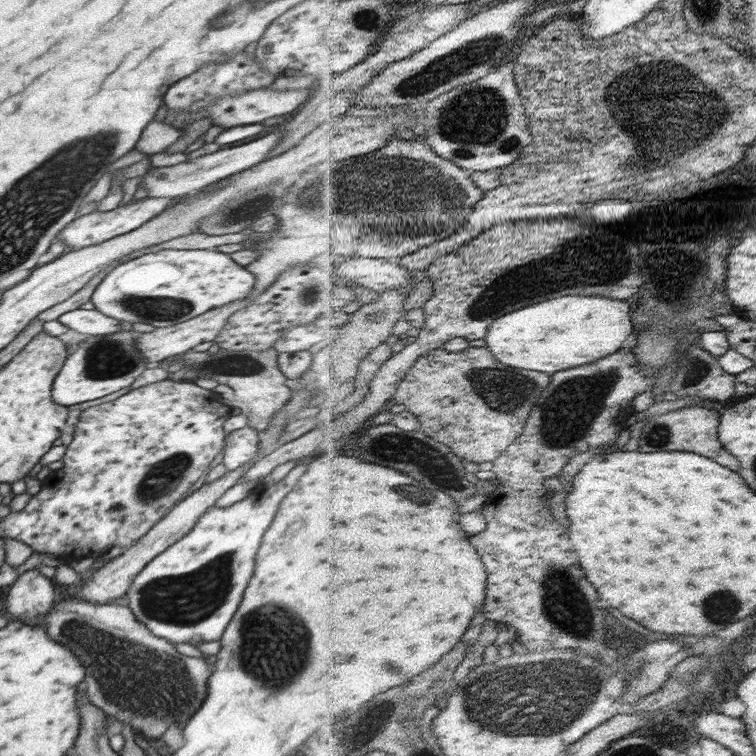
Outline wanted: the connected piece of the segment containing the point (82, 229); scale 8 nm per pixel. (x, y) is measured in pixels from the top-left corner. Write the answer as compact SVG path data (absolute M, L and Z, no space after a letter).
M147 197L142 200L134 200L126 206L120 206L110 212L94 211L91 214L79 215L72 224L68 224L68 228L64 228L58 236L58 240L68 247L69 251L78 251L82 248L95 246L106 242L106 240L115 238L140 228L144 223L155 219L156 216L170 208L172 199L164 197Z

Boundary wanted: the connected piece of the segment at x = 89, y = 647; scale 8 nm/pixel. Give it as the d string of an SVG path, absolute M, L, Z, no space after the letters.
M70 597L55 603L50 612L41 618L52 640L68 646L78 660L86 666L88 700L107 715L131 726L147 740L158 740L172 724L184 726L208 696L208 680L212 666L206 657L188 658L176 651L174 643L152 634L127 606L110 603L91 603Z

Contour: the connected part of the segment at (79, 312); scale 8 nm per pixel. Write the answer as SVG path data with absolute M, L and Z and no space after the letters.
M78 308L62 314L57 320L69 329L87 336L114 334L122 331L120 321L110 318L96 309L86 310Z

